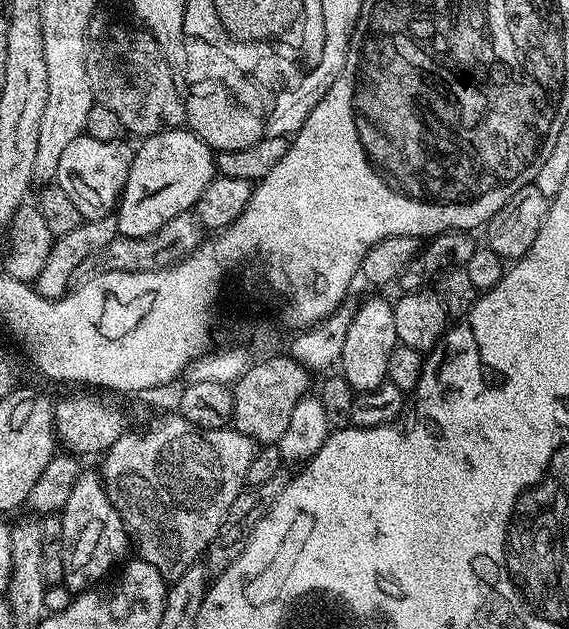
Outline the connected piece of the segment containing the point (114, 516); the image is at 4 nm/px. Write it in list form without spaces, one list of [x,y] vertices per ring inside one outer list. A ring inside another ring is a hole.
[[[81,471],[80,477],[74,482],[74,490],[70,490],[70,498],[66,498],[66,506],[59,513],[59,518],[62,522],[64,547],[62,584],[72,594],[99,585],[129,555],[127,552],[130,552],[130,537],[118,510],[114,510],[106,494],[99,471]]]

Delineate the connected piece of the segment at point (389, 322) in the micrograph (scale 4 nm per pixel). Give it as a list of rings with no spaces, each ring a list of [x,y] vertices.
[[[380,296],[361,299],[359,308],[352,316],[338,363],[339,375],[350,382],[353,393],[369,392],[387,381],[390,354],[396,349],[397,343],[392,304]]]

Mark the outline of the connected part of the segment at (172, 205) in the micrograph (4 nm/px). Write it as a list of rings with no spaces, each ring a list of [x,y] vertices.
[[[187,127],[167,128],[165,132],[143,137],[137,144],[140,145],[135,145],[130,174],[114,212],[117,233],[126,238],[153,236],[170,218],[192,212],[198,198],[202,198],[202,190],[217,175],[214,152]]]

